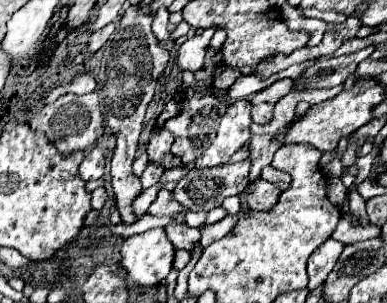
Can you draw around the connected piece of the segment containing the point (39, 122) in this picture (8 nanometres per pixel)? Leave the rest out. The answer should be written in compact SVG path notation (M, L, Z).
M74 93L62 95L58 101L42 107L34 119L30 121L30 127L34 131L46 133L46 137L56 145L56 149L64 155L70 155L74 151L86 151L96 145L96 141L104 133L104 115L100 113L100 103L96 93L88 93L84 97L78 97Z

